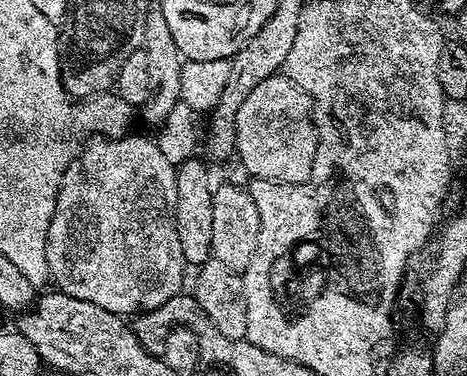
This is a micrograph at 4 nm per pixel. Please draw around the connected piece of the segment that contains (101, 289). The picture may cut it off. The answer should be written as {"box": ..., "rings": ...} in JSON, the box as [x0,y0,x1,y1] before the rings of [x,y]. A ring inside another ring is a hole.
{"box":[47,134,185,318],"rings":[[[99,134],[80,151],[73,163],[63,172],[59,193],[55,199],[53,218],[49,222],[49,230],[47,231],[47,261],[51,271],[50,279],[59,283],[56,284],[58,291],[69,294],[73,298],[81,298],[85,302],[93,302],[93,306],[101,306],[101,310],[109,310],[124,318],[131,318],[138,313],[148,312],[157,306],[165,306],[165,302],[169,302],[169,298],[178,296],[184,291],[183,268],[185,269],[185,261],[181,254],[181,238],[177,238],[177,218],[175,217],[175,207],[177,206],[177,178],[175,173],[177,168],[161,154],[161,150],[151,136],[149,138],[135,135],[110,137]]]}

